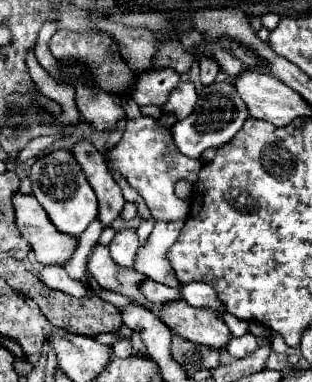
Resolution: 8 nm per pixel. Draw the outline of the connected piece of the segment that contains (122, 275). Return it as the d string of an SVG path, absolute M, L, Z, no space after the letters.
M97 246L89 258L89 270L95 276L95 280L99 282L101 288L129 296L131 300L135 300L137 304L149 308L151 312L157 310L157 306L153 302L149 302L143 294L141 294L141 282L145 282L145 274L137 272L137 270L123 270L121 266L117 266L111 258L109 258L109 250L107 246Z

